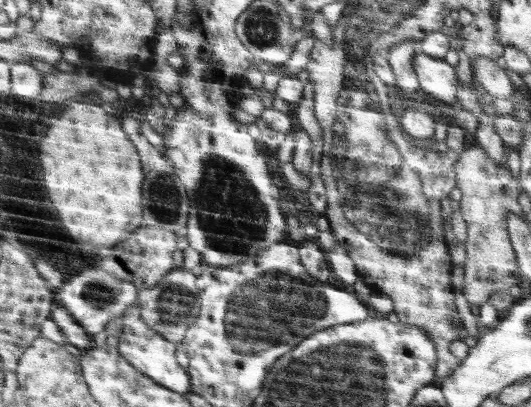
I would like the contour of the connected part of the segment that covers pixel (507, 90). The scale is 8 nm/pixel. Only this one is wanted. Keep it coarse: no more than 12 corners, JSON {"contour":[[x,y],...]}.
{"contour":[[477,56],[473,77],[493,98],[509,100],[515,85],[496,61]]}

